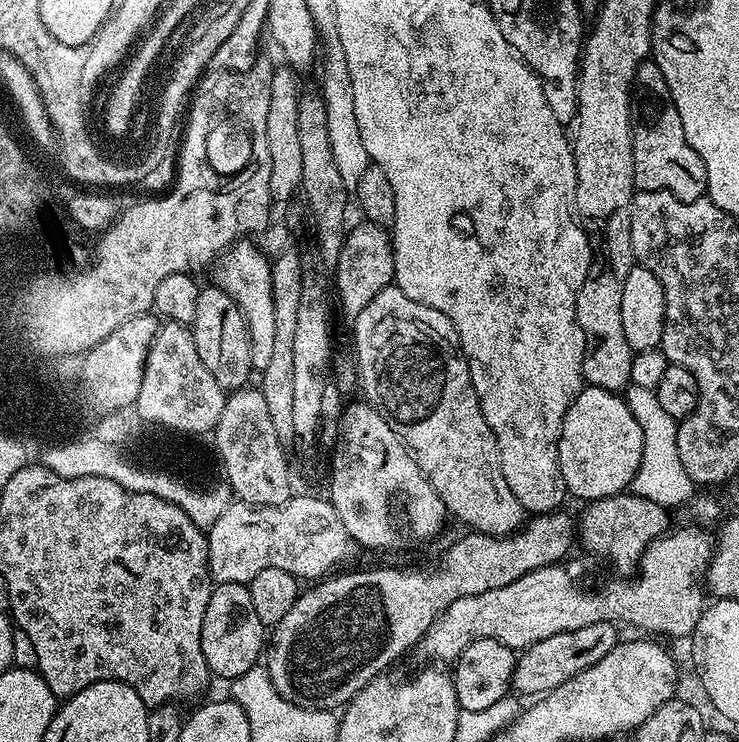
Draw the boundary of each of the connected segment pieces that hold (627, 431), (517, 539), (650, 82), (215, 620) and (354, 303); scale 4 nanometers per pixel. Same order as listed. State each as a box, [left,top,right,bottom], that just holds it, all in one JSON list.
[[558,386,642,502],[266,510,578,709],[628,62,707,200],[202,584,266,682],[334,222,395,318]]

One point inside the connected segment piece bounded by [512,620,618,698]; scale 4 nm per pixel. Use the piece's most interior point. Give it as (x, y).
(543, 666)

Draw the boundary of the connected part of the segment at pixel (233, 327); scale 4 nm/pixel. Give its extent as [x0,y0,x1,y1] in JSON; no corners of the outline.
[190,286,254,390]

